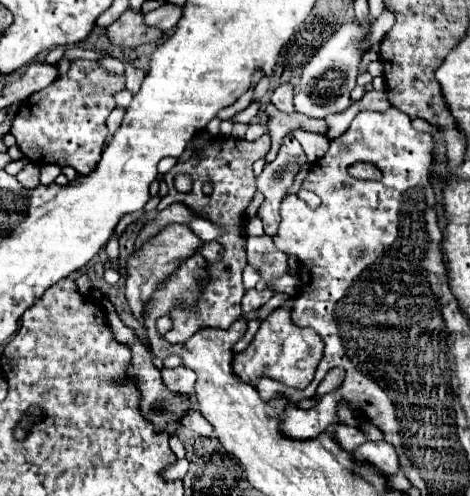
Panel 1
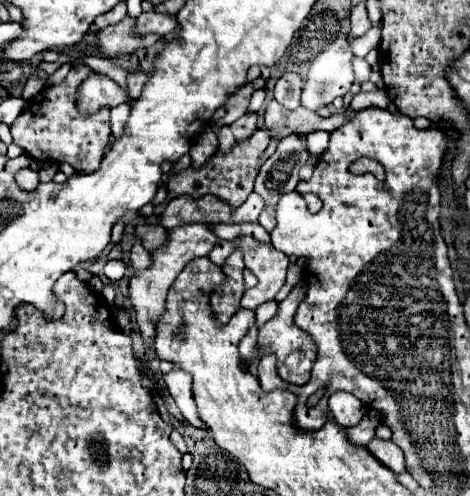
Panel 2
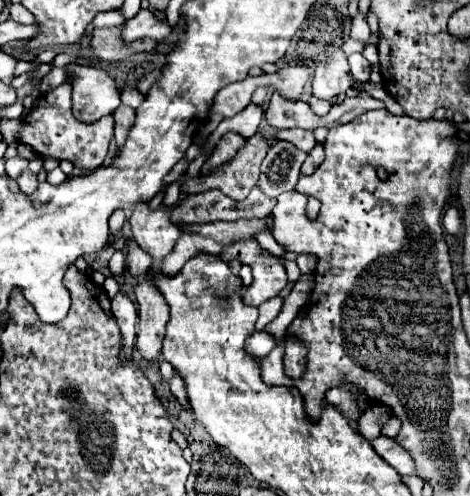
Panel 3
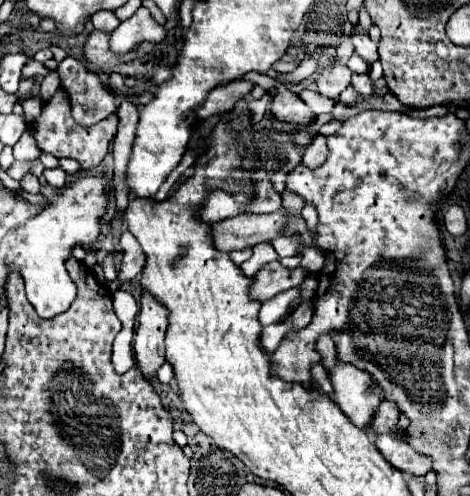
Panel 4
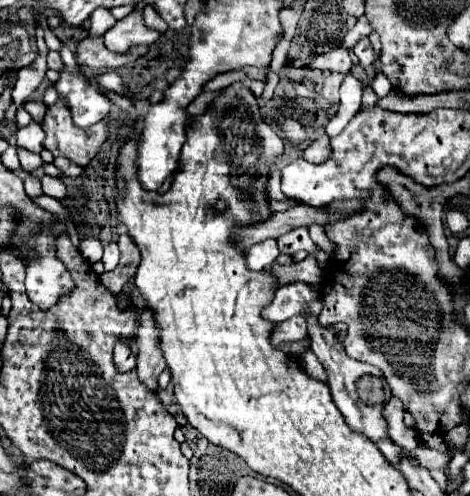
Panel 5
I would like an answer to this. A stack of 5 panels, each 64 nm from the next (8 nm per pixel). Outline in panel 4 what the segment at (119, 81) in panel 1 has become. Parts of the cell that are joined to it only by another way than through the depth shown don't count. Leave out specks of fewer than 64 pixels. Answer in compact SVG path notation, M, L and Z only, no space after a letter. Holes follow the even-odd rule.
M58 90L56 96L50 102L44 104L42 116L34 122L38 148L44 150L44 152L50 152L56 158L74 158L74 160L78 160L82 170L90 170L90 168L98 166L104 160L106 150L108 150L108 142L116 134L116 126L118 126L116 116L108 116L96 126L80 126L80 124L76 124L72 114L70 114L68 96L64 96L62 90Z

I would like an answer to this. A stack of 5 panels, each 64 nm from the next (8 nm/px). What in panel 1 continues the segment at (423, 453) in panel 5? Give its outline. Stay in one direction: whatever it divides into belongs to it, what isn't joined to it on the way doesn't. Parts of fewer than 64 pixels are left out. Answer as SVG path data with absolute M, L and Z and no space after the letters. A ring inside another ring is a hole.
M386 440L380 442L364 442L360 448L354 450L356 460L370 462L376 470L390 476L400 470L400 460L396 454L396 448L392 444L386 444Z

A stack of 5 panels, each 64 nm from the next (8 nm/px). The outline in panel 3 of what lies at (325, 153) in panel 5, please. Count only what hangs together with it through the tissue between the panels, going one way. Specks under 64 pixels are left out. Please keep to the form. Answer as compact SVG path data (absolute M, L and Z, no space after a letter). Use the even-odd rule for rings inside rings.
M316 144L310 152L308 152L308 158L304 160L302 164L302 172L304 174L312 174L324 160L324 144Z

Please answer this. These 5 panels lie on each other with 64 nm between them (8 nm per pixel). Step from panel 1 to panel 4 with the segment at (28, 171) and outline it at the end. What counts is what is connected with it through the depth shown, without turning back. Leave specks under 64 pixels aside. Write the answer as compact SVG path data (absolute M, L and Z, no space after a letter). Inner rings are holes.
M26 174L22 180L20 180L20 186L24 188L24 192L30 192L30 194L38 194L40 192L40 182L34 174Z

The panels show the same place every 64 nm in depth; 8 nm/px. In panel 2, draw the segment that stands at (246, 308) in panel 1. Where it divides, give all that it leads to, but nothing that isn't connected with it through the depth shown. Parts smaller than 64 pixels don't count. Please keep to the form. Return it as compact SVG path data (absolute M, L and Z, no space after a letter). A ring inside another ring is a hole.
M238 236L234 240L220 240L220 244L216 246L216 250L210 252L210 260L220 260L220 258L228 258L234 250L240 250L242 256L244 256L244 264L246 268L250 268L254 272L254 276L258 278L258 284L252 288L252 290L246 290L246 294L242 296L242 306L244 308L258 308L260 304L268 302L268 300L274 300L274 296L278 294L278 290L284 286L286 281L287 269L289 266L289 258L283 252L278 252L250 236Z

